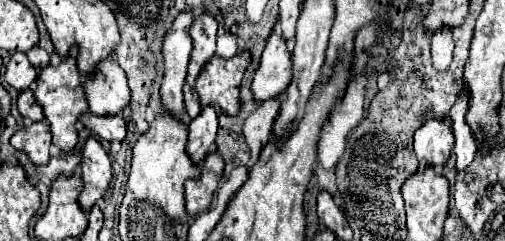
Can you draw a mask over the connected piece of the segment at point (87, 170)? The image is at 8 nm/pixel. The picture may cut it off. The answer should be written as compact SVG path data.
M88 137L82 149L82 161L80 161L80 169L82 169L82 181L84 181L84 189L78 195L78 203L82 207L84 213L88 213L88 209L104 197L110 179L112 179L112 165L108 159L108 153L104 151L104 147L100 145L98 139Z

